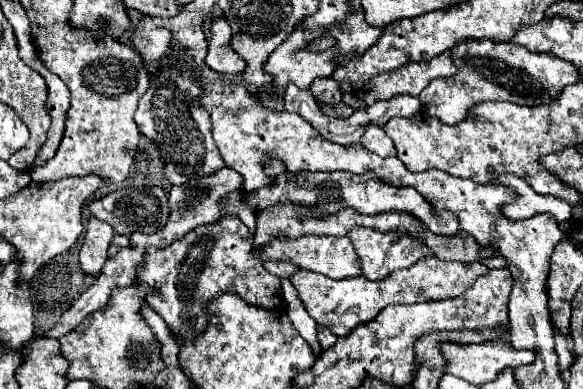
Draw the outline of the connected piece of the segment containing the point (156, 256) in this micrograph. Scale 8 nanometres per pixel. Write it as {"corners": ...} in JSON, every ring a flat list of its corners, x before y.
{"corners":[[235,215,195,227,185,239,177,239,177,243,165,249,147,247,137,267,137,283,153,289,147,291,145,301,173,331,181,331,181,335,197,335,197,331,205,327,205,313,201,309,217,291,233,291,245,297,247,303,257,303,265,309,281,309,283,305,279,277,265,271,253,255,253,235]]}

